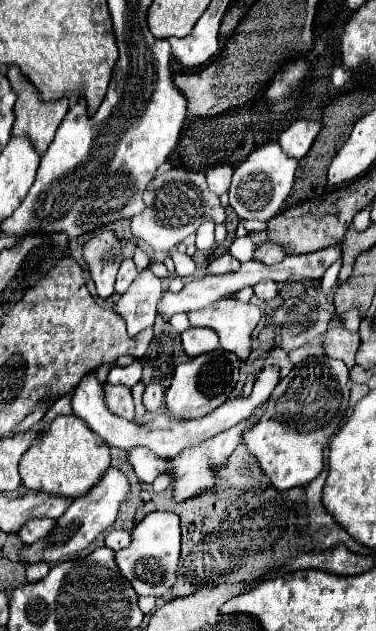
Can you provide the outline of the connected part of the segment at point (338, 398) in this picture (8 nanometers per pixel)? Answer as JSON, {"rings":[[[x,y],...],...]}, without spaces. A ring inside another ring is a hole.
{"rings":[[[306,357],[276,385],[272,391],[272,399],[268,401],[268,409],[258,421],[258,425],[244,433],[244,443],[248,451],[258,459],[260,469],[272,481],[276,489],[290,489],[298,485],[308,485],[308,481],[316,479],[324,469],[324,447],[330,437],[338,431],[342,417],[348,409],[350,401],[350,377],[348,367],[342,361],[330,357]]]}

